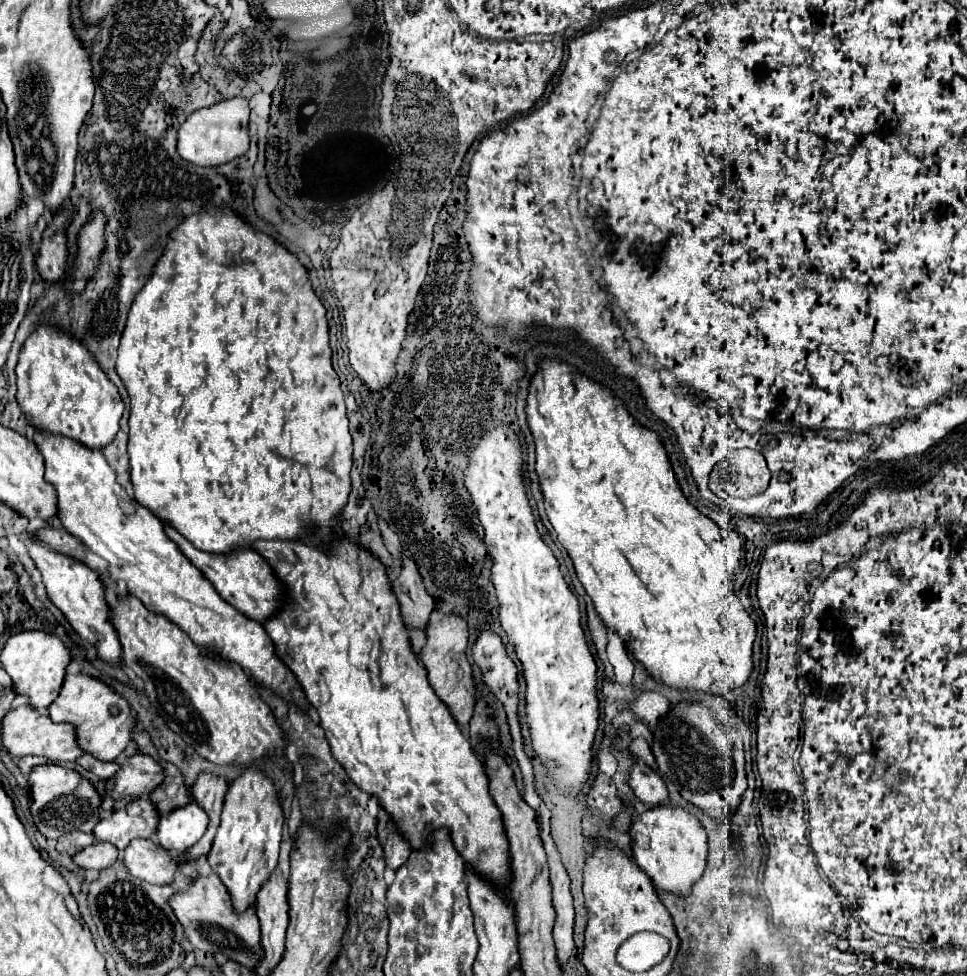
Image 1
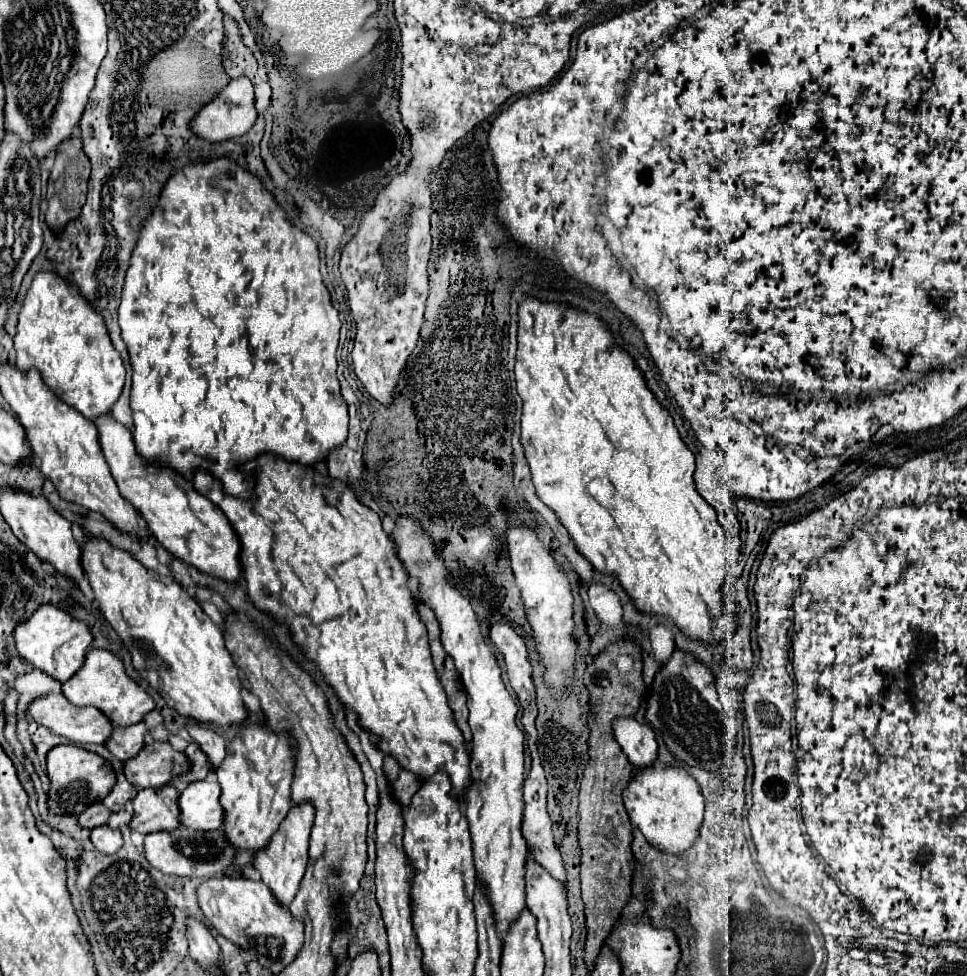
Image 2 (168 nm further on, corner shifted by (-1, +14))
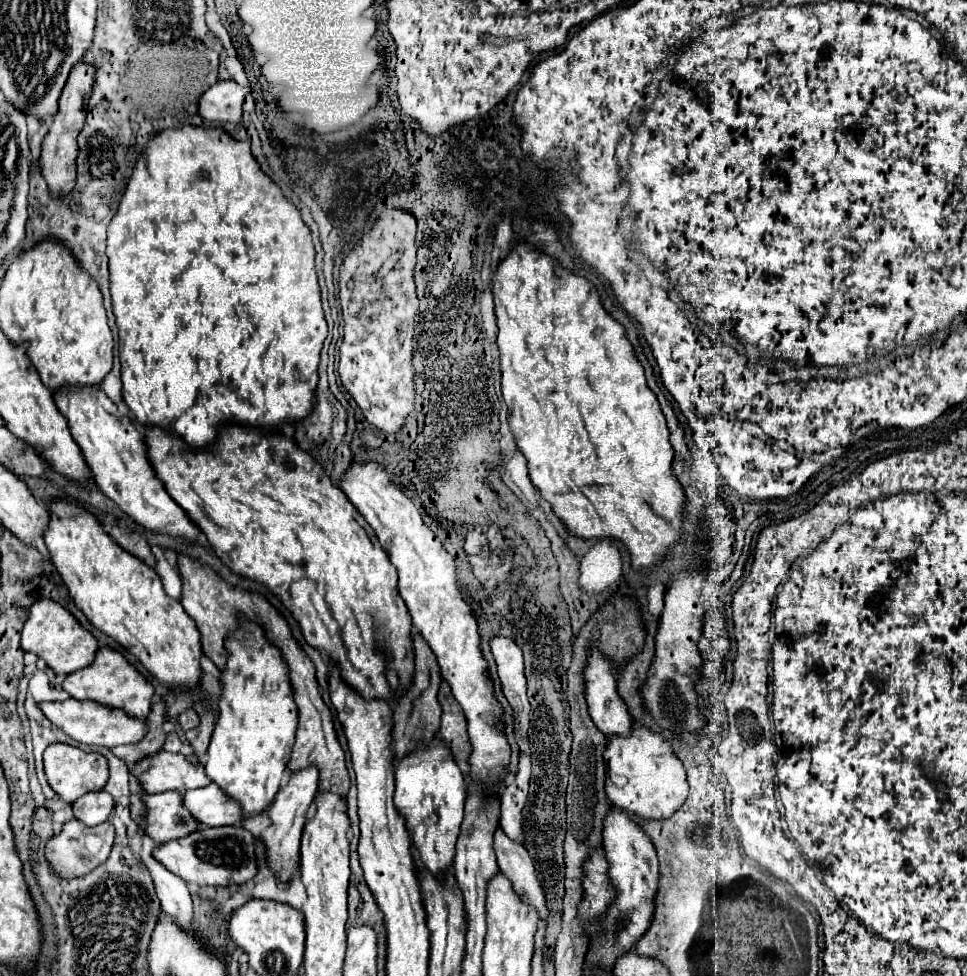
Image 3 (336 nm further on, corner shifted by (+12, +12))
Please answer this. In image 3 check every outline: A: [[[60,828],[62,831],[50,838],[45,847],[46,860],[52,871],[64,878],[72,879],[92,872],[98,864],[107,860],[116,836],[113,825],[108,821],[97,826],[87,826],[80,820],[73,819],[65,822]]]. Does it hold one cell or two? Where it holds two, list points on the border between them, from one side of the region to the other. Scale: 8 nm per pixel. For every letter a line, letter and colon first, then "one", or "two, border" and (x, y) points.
A: one

